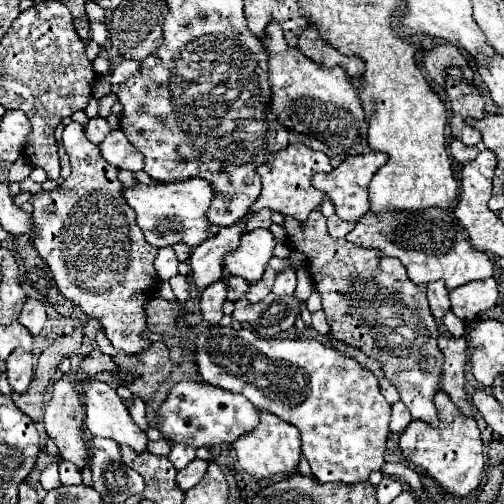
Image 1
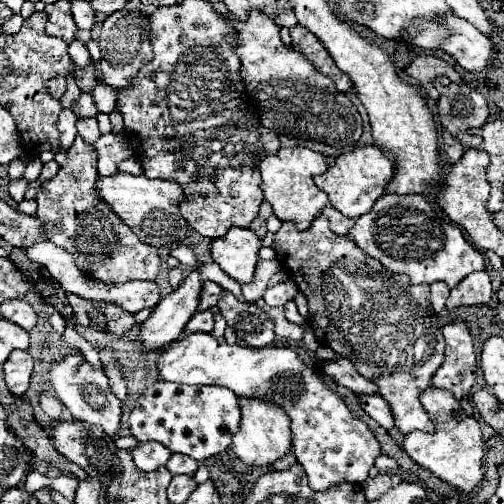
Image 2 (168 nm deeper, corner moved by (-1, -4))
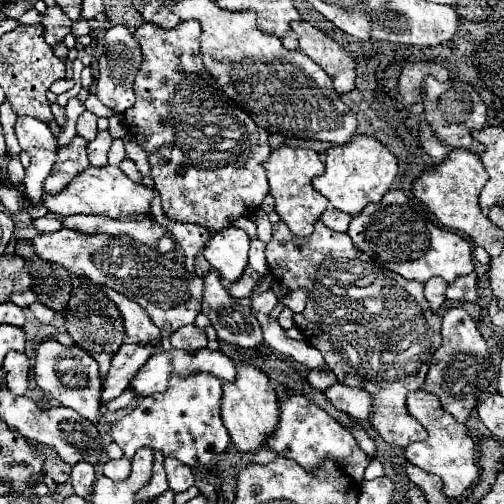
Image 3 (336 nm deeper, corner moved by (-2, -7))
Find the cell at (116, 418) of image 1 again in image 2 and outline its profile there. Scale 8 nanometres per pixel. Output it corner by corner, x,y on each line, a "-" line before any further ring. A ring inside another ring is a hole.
68,354
56,362
52,362
48,372
50,384
58,396
58,400
72,412
74,418
98,424
104,428
106,434
114,436
120,428
120,414
122,414
122,402
110,392
108,378
102,370
94,368
82,354

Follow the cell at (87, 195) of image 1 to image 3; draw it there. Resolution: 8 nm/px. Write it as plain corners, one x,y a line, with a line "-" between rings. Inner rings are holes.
75,137
69,145
61,147
57,153
57,161
53,165
53,171
43,183
43,189
49,195
61,193
79,173
83,173
89,167
87,159
87,141
83,137

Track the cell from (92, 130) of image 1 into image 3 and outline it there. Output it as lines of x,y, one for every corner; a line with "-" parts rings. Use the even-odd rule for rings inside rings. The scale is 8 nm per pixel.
85,111
79,119
77,119
77,135
85,137
87,141
93,141
97,135
97,117
89,111

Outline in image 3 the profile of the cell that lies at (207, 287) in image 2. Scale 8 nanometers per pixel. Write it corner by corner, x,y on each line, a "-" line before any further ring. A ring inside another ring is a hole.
59,229
55,233
41,233
33,239
33,251
45,259
45,261
53,261
63,265
69,273
83,273
87,275
91,281
95,283
103,283
123,295
127,295
129,299
135,299
149,315
151,321
163,331
163,333
173,333
183,325
191,325
195,323
195,317
201,313
201,299
203,299
203,279
201,277
191,277
183,265
165,259
163,253
151,251
149,247
129,239
127,235
117,235
117,237
109,237
109,235
81,235
77,231
71,229

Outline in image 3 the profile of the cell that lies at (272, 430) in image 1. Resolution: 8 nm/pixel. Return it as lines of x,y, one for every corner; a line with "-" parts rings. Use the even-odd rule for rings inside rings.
237,363
237,379
235,383
223,383
223,403
221,417
231,435
231,441
239,453
255,453
259,451
267,439
273,435
279,423
279,405
277,393
269,383
269,377
247,363

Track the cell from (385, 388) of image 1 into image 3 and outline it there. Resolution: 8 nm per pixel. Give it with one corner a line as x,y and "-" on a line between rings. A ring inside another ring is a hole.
323,365
323,367
311,369
309,375
307,375
307,381
311,383
311,387
325,391
327,387
331,387
331,385
337,383
337,377
335,377
335,373
333,373
331,369
327,369
327,367

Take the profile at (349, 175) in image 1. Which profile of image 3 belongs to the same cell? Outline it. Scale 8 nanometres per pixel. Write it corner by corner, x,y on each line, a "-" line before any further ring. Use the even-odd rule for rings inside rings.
357,135
347,145
331,147
327,151
325,173
313,179
313,187
321,195
325,195
335,209
355,217
367,207
367,203
379,201
389,191
391,183
395,181
395,175
397,175
395,155
377,139

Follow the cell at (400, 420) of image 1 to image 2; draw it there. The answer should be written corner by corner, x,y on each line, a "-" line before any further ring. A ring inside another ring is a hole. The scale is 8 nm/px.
358,394
358,402
362,406
362,410
376,420
382,428
392,430
394,428
394,416
390,410
390,404
386,404
386,400
380,394

